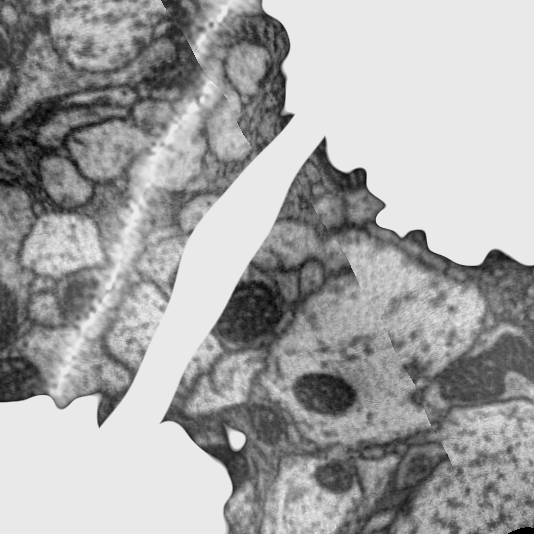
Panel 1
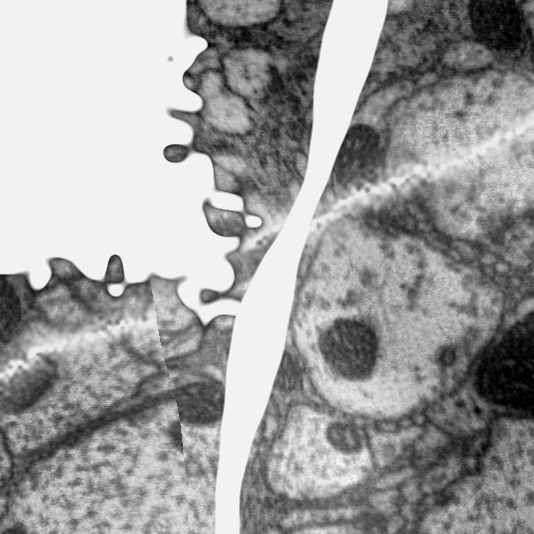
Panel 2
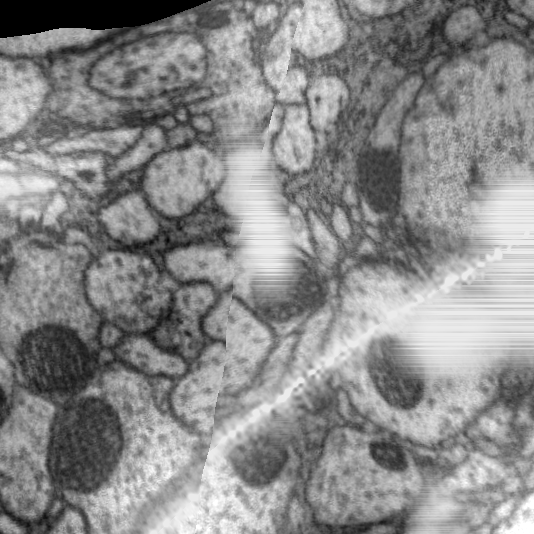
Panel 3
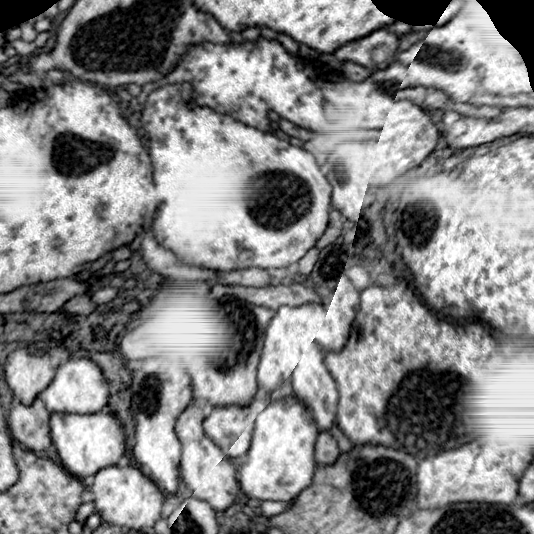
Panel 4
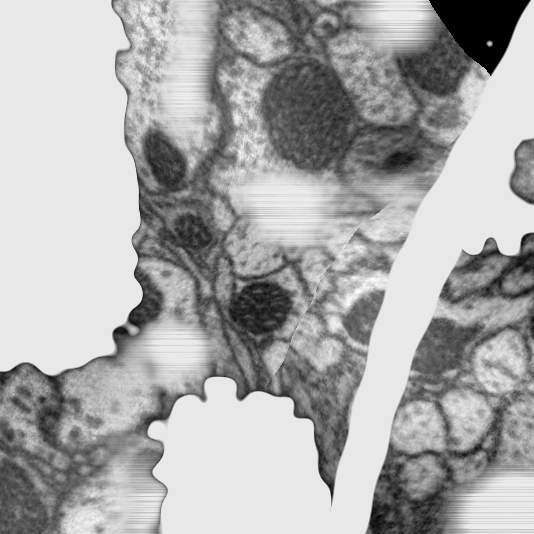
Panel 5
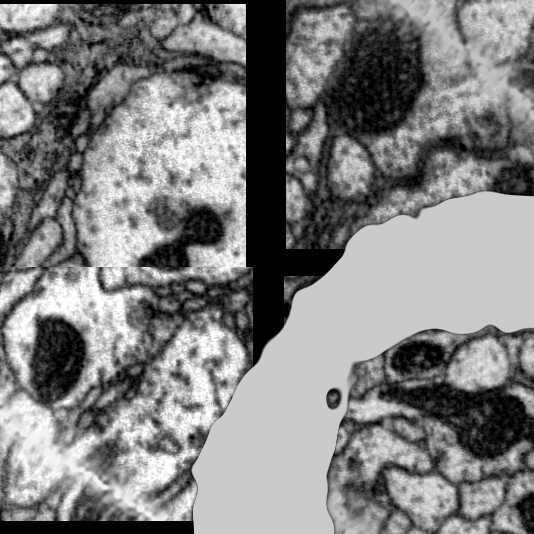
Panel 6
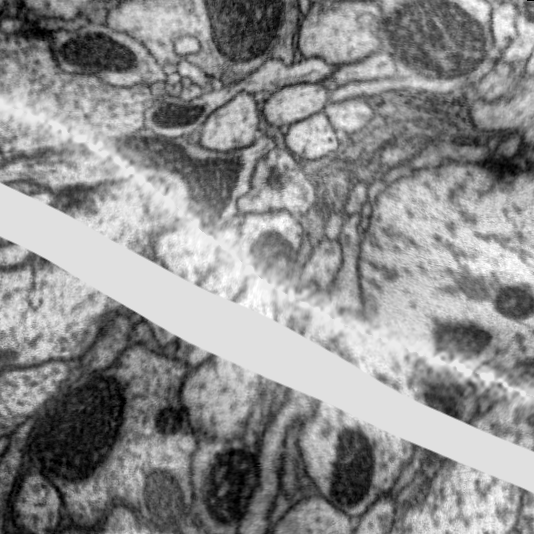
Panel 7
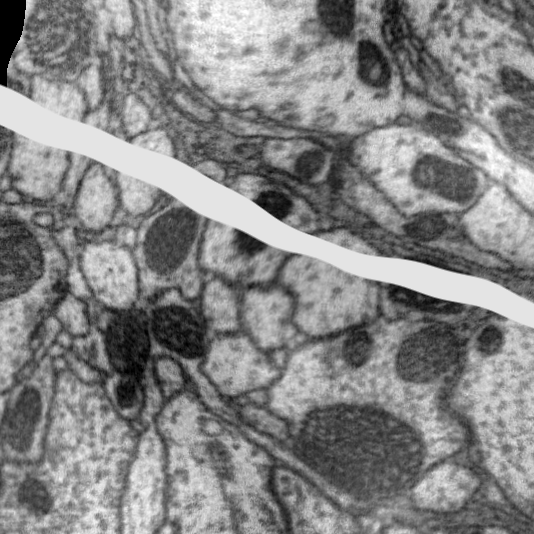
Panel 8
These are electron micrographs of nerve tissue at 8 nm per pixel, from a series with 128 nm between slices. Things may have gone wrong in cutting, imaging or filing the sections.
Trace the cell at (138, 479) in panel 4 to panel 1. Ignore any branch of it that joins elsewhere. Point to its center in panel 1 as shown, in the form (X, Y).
(100, 152)

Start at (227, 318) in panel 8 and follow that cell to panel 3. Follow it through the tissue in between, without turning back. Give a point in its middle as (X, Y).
(183, 329)

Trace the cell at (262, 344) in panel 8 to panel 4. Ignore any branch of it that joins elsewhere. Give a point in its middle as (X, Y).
(309, 375)

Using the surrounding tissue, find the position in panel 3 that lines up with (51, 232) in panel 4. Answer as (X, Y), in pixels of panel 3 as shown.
(445, 185)

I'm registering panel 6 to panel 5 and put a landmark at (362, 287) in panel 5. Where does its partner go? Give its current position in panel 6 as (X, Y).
(491, 456)

